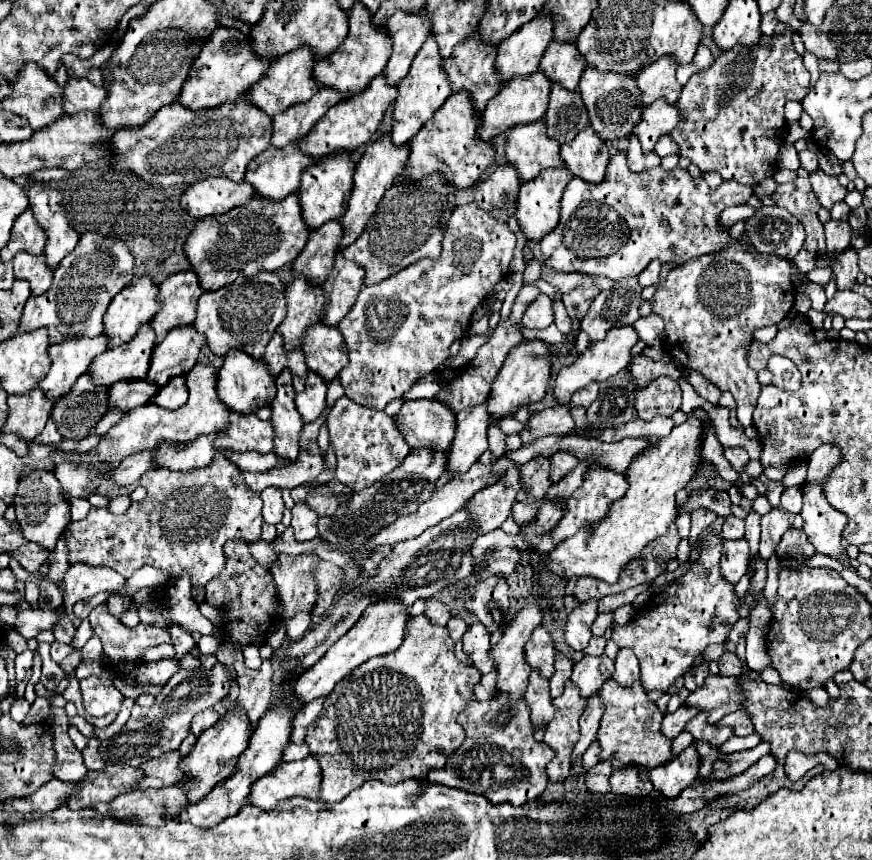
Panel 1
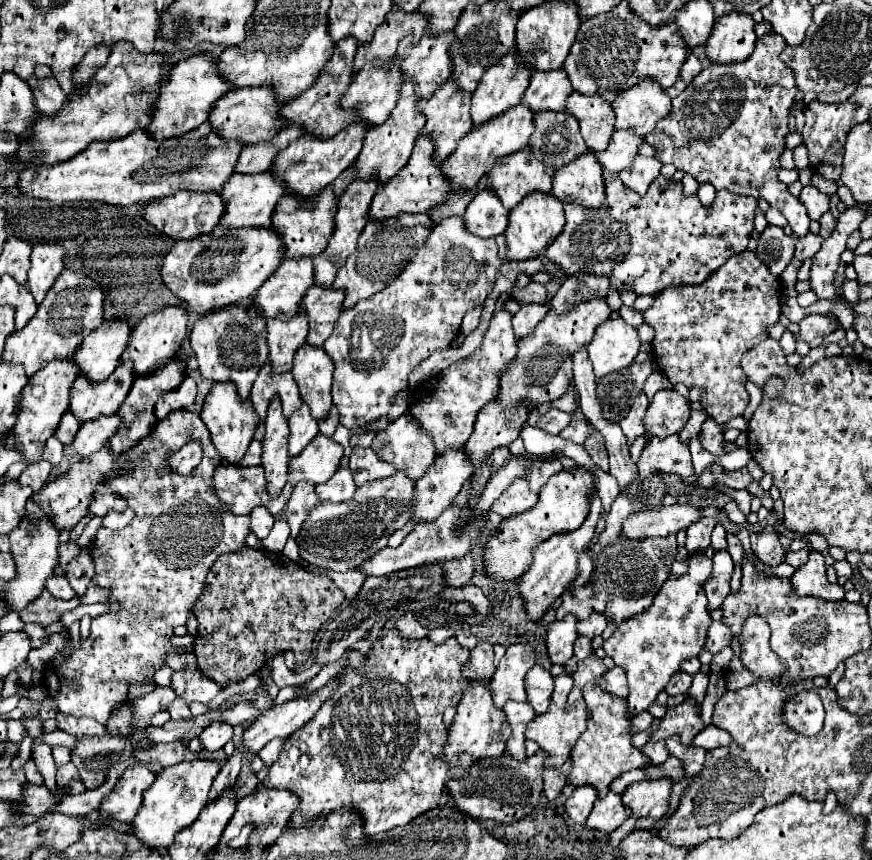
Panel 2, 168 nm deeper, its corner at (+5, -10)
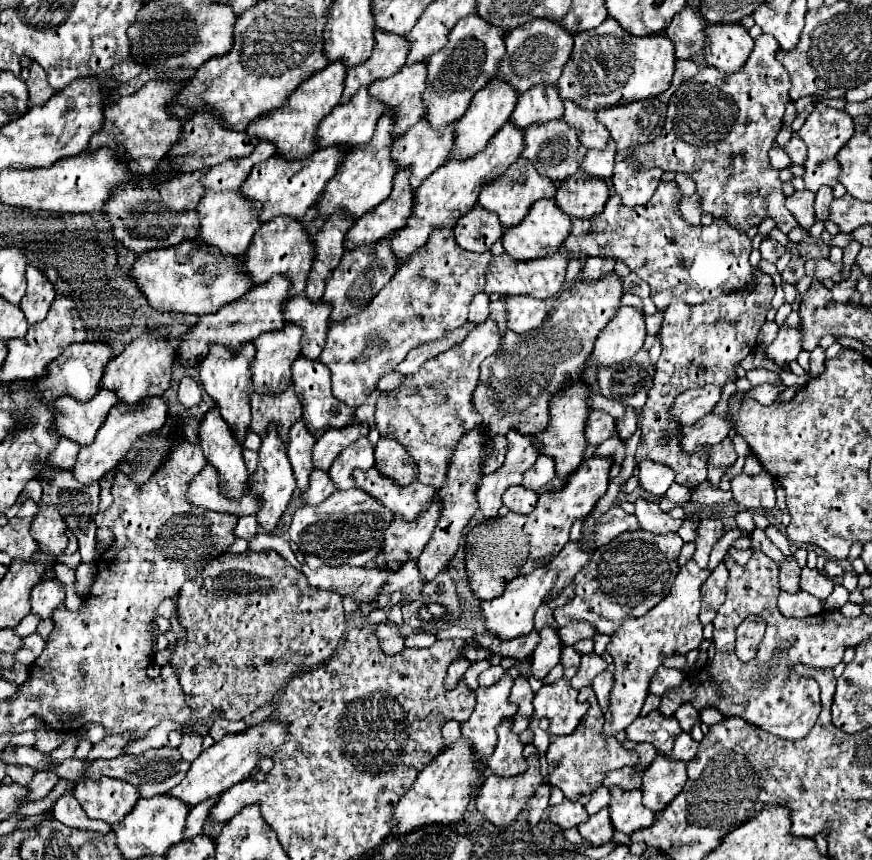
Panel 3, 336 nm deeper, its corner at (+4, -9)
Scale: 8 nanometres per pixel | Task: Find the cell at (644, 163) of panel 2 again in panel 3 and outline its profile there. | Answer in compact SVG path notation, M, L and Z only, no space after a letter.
M621 160L615 164L611 180L613 180L613 190L621 196L621 202L629 208L635 208L653 196L653 192L661 182L661 176L663 170L653 168L645 172L635 172L631 170L629 160Z

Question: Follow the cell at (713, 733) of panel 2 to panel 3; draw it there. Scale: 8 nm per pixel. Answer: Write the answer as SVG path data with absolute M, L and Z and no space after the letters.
M679 734L675 738L675 746L669 754L665 754L665 758L669 760L681 760L681 762L689 762L695 756L695 750L699 748L699 744L691 738L691 734Z

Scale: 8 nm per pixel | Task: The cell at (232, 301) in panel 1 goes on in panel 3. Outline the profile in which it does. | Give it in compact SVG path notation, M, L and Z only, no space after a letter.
M251 342L243 344L239 352L229 350L227 346L213 344L207 358L199 364L199 374L201 374L201 384L205 384L205 392L213 398L215 406L219 408L219 414L223 420L231 426L235 440L243 444L247 432L249 432L249 422L251 422L251 408L249 408L249 388L251 388L251 358L255 356L255 346Z

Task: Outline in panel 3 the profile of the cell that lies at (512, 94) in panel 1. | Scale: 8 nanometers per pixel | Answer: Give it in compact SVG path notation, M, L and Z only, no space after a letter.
M507 122L491 138L489 146L483 152L475 154L473 158L465 162L449 160L439 170L435 170L427 180L423 180L421 186L415 190L413 212L407 218L405 228L395 232L395 236L391 238L391 250L397 256L397 262L399 264L407 262L419 248L423 248L433 228L455 228L457 220L475 206L481 188L489 184L493 178L499 178L501 174L505 174L505 170L519 158L521 150L523 150L523 132L515 130L515 126Z

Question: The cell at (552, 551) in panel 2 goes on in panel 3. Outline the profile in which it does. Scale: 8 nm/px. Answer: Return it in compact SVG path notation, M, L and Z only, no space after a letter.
M541 566L533 570L529 576L521 576L509 582L499 598L481 602L481 620L485 622L489 634L497 636L499 640L511 640L515 636L529 634L533 630L533 616L537 608L543 604L543 598L551 590L555 578L557 578L557 570L547 570L547 566Z

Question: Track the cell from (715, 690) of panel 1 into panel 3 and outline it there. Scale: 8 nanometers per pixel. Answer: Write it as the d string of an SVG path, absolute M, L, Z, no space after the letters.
M653 710L643 718L639 716L625 730L625 736L631 742L649 742L657 748L657 752L667 754L667 750L671 750L679 732L681 732L681 726L679 722L675 722L675 718L663 718L663 714Z

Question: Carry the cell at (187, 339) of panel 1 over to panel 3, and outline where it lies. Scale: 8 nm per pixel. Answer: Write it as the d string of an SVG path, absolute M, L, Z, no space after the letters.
M151 398L147 406L113 406L103 428L99 428L95 442L79 450L77 462L73 466L73 478L83 486L101 480L109 470L113 470L125 458L133 442L137 442L143 434L159 430L165 424L165 418L167 418L167 402L163 398Z

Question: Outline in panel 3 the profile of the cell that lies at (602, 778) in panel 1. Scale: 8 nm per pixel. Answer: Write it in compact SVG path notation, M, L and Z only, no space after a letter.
M563 800L559 806L553 806L549 810L549 822L559 826L561 830L567 830L567 828L573 828L573 826L579 826L583 822L587 822L587 812L581 804L577 802L571 802L571 800Z

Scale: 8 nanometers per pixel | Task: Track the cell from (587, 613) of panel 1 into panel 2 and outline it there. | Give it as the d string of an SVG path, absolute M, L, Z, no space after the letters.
M568 613L562 621L548 627L548 657L552 663L566 663L574 655L574 641L578 639L578 619Z

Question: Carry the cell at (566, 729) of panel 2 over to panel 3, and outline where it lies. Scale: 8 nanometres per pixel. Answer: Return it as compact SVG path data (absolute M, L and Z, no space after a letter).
M567 668L563 672L563 676L559 680L555 680L553 684L547 684L547 686L541 686L541 690L533 696L533 716L531 716L531 730L533 730L533 744L535 748L539 750L539 754L545 754L547 748L549 748L549 732L551 734L557 734L557 736L563 736L563 734L571 734L577 724L581 722L583 714L587 712L587 704L579 704L577 702L577 694L579 690L575 690L569 680L571 676L575 674L577 670L575 668Z

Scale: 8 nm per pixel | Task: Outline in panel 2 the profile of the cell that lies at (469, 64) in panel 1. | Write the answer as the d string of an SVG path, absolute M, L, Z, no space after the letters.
M448 79L446 83L442 83L434 95L430 99L424 99L418 103L420 111L426 115L426 133L436 135L436 149L434 149L434 157L438 161L444 161L458 145L458 141L468 135L474 127L472 117L470 117L470 103L472 103L472 93L470 91L462 91L458 89L458 83L454 79Z

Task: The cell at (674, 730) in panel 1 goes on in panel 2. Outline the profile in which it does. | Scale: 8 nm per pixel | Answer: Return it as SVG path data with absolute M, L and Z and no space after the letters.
M662 739L662 741L656 741L656 743L648 741L648 743L642 747L642 753L644 753L644 755L648 755L648 757L650 757L650 761L652 761L654 765L660 765L660 763L664 763L664 761L670 757L668 747L666 747L666 741L664 741L664 739Z

